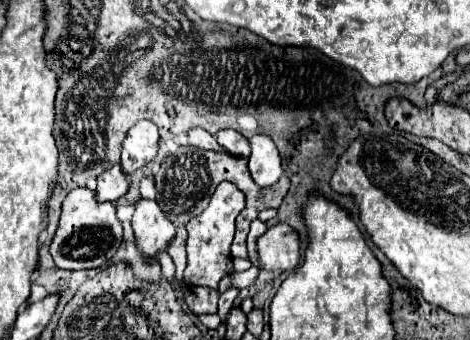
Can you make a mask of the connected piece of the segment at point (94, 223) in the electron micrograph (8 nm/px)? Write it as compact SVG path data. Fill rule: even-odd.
M77 188L63 202L59 228L49 246L49 252L59 268L91 270L107 264L115 256L121 240L123 230L115 216L115 204L95 200L95 192L89 188Z

